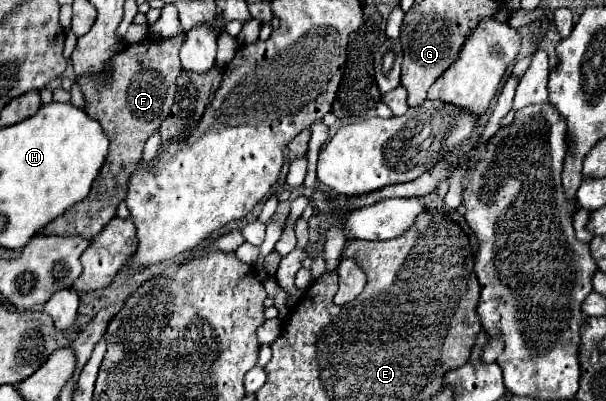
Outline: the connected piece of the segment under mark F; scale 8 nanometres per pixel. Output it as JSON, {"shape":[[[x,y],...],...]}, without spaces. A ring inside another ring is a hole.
{"shape":[[[184,33],[168,39],[142,39],[140,43],[124,47],[124,51],[114,57],[110,85],[94,83],[88,77],[76,79],[86,97],[86,113],[100,121],[110,137],[110,153],[88,197],[72,205],[64,215],[56,217],[48,227],[44,227],[42,235],[80,235],[92,239],[106,227],[108,221],[116,217],[116,207],[126,199],[132,169],[136,169],[136,163],[142,161],[146,139],[160,129],[160,123],[168,117],[168,111],[174,103],[176,79],[182,71],[178,57],[182,43]]]}

